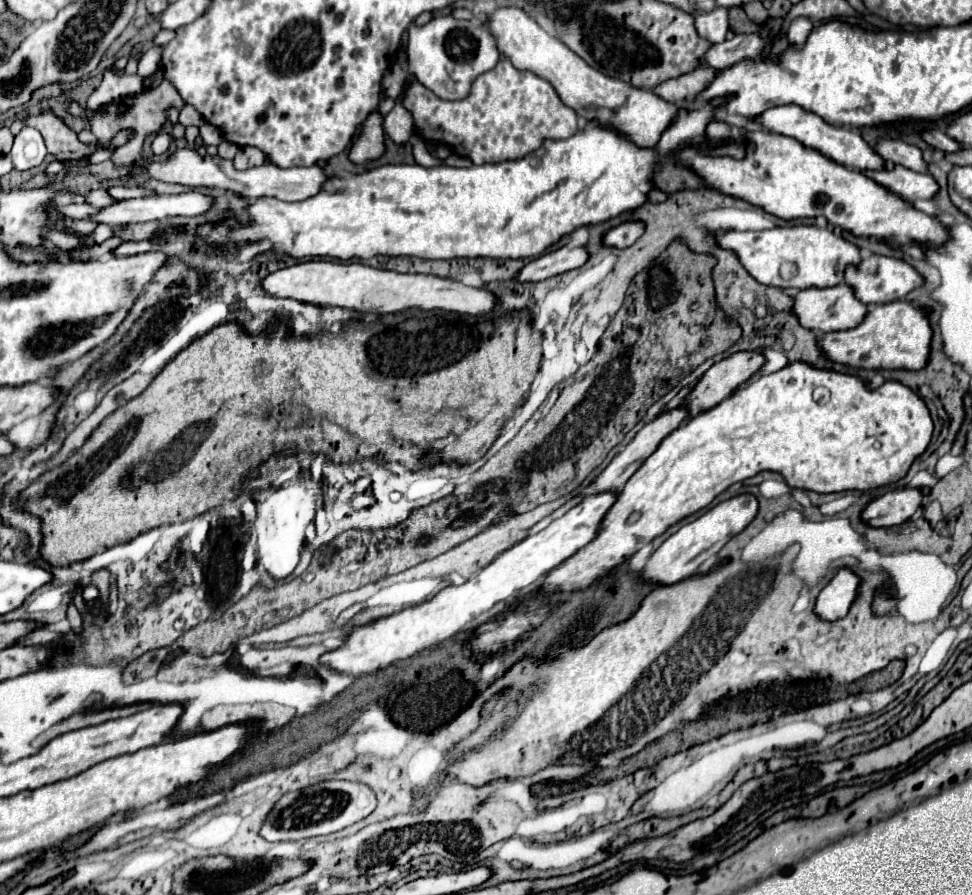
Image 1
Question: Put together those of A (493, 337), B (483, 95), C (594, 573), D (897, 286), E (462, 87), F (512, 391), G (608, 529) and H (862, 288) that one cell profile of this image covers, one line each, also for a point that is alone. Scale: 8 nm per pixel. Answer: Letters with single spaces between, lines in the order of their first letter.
A F
B
C G
D H
E

